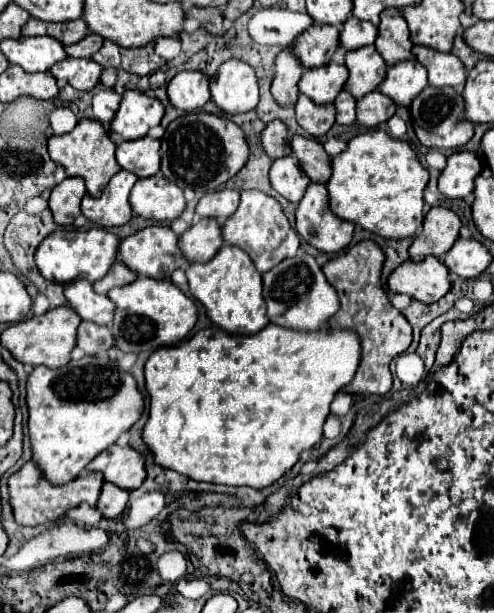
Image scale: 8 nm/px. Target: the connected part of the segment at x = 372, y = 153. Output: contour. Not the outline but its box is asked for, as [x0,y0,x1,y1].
[327,129,429,237]

